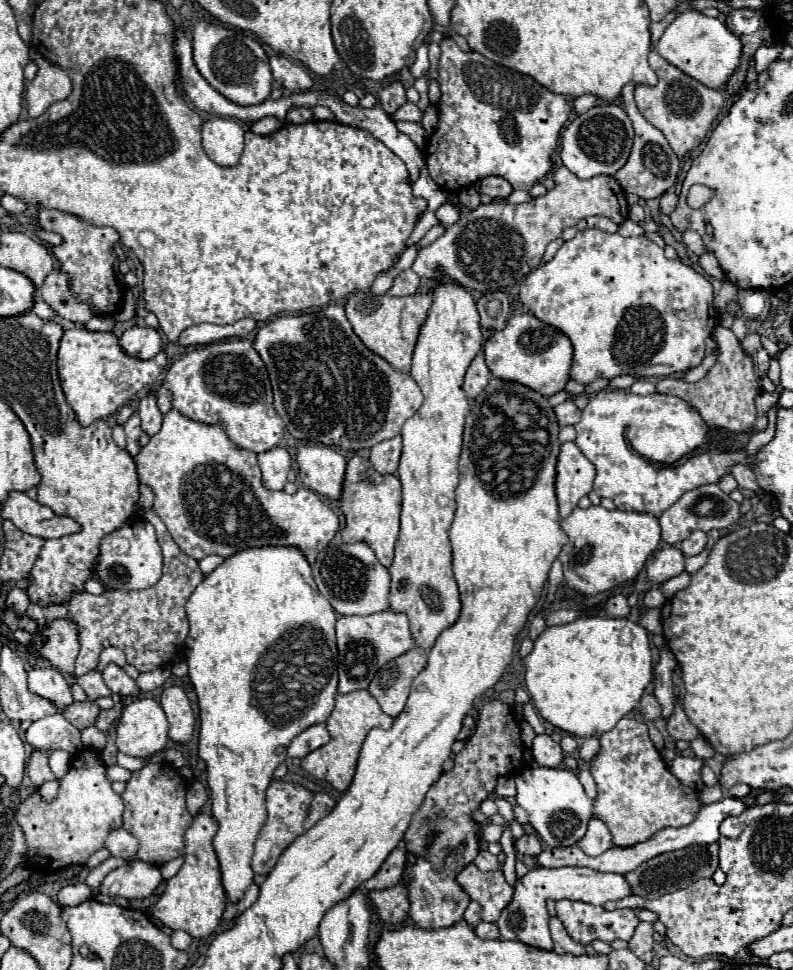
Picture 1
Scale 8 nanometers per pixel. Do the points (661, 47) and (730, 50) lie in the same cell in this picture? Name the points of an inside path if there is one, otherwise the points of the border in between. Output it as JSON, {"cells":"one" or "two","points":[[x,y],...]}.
{"cells":"one","points":[[666,42],[699,48]]}

